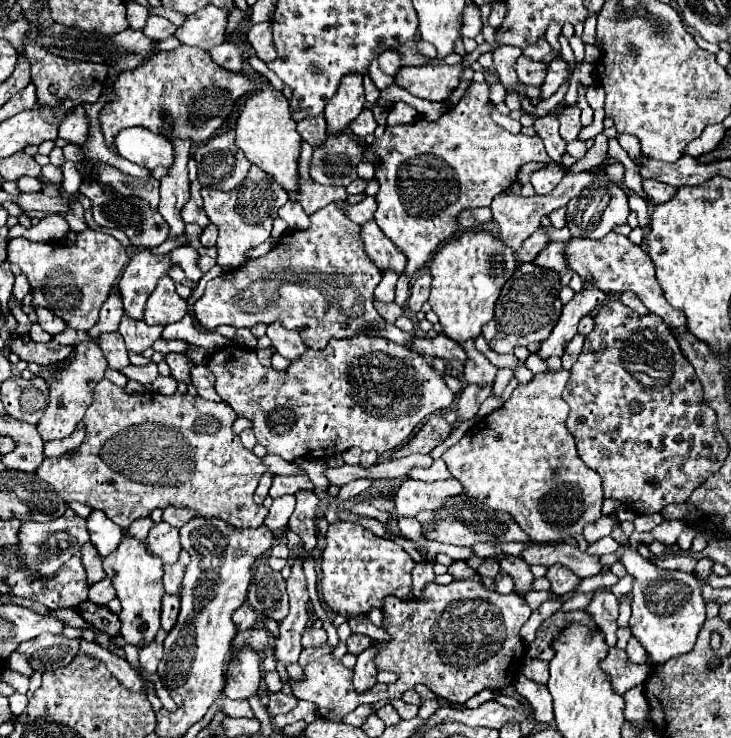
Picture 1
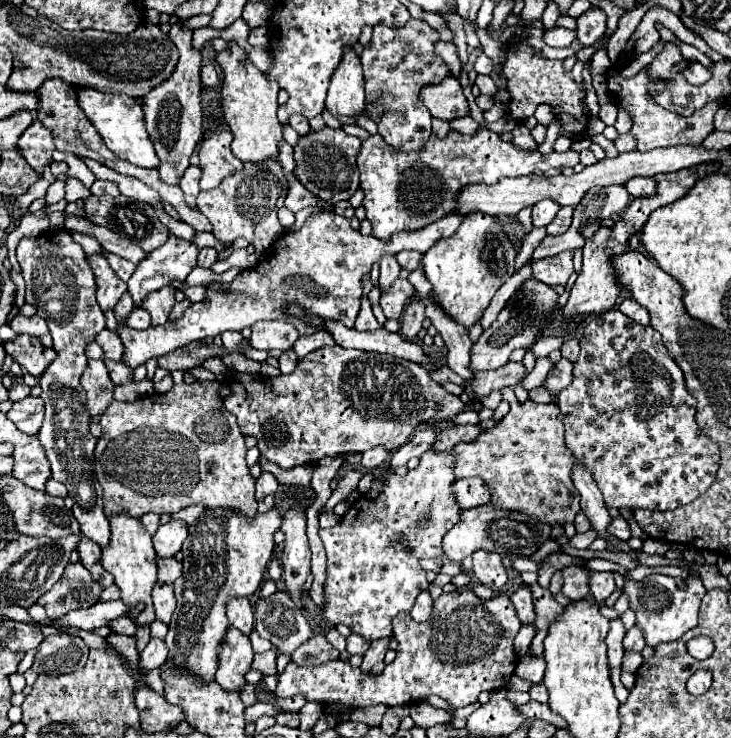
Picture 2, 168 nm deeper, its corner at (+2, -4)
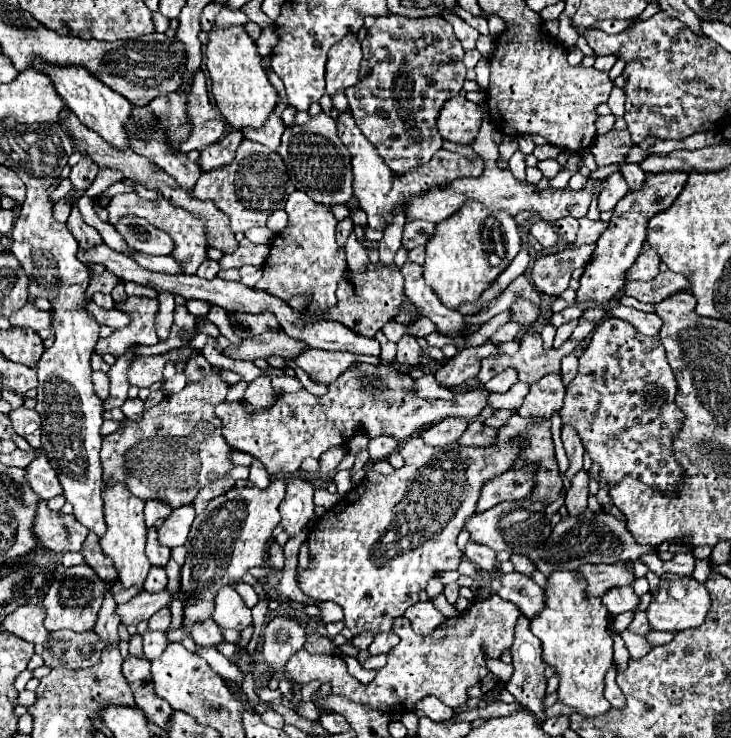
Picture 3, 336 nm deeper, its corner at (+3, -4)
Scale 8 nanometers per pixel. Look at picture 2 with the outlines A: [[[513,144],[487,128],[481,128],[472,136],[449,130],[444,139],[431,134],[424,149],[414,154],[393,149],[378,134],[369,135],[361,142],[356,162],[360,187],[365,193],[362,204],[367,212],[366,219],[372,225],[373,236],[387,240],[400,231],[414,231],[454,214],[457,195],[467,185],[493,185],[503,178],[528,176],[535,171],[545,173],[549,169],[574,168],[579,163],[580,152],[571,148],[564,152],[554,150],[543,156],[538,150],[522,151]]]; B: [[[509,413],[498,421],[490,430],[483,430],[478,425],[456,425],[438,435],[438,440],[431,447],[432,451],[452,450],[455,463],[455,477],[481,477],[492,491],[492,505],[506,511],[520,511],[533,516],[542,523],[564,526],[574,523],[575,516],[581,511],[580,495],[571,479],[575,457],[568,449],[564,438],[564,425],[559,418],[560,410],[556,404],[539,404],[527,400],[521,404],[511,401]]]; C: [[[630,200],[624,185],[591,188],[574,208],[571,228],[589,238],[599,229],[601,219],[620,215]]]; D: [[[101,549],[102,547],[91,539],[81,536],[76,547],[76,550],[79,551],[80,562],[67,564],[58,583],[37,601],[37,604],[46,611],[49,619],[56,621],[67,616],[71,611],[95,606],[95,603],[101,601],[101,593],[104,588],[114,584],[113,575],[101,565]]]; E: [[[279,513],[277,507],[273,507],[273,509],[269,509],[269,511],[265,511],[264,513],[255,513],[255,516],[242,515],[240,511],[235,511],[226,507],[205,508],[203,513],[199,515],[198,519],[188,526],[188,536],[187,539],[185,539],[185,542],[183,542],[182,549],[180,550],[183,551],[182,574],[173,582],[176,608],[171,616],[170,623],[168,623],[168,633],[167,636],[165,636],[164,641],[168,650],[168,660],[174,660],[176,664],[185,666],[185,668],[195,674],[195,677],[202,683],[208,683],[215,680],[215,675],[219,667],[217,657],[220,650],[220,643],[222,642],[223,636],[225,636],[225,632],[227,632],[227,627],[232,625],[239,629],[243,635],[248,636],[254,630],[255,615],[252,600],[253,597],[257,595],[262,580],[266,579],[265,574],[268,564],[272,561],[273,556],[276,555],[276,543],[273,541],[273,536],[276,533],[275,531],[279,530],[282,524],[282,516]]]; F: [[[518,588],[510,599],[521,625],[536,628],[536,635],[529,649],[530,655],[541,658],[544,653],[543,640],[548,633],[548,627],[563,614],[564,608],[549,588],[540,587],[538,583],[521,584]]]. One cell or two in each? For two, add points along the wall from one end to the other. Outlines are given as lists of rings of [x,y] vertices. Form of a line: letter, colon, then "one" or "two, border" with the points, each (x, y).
A: one
B: two, border (484, 430), (473, 441), (458, 443), (452, 450)
C: one
D: two, border (80, 561), (91, 575), (104, 587)
E: two, border (252, 599), (238, 596), (226, 601), (225, 614), (230, 624)
F: two, border (528, 585), (532, 606), (536, 627)

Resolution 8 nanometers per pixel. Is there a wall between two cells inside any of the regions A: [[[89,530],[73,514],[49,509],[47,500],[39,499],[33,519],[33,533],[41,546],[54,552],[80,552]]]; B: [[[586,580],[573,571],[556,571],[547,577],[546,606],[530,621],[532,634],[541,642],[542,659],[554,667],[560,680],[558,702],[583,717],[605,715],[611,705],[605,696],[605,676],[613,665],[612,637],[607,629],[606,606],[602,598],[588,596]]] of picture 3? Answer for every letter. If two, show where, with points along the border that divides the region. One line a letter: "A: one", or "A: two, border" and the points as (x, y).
A: one
B: one

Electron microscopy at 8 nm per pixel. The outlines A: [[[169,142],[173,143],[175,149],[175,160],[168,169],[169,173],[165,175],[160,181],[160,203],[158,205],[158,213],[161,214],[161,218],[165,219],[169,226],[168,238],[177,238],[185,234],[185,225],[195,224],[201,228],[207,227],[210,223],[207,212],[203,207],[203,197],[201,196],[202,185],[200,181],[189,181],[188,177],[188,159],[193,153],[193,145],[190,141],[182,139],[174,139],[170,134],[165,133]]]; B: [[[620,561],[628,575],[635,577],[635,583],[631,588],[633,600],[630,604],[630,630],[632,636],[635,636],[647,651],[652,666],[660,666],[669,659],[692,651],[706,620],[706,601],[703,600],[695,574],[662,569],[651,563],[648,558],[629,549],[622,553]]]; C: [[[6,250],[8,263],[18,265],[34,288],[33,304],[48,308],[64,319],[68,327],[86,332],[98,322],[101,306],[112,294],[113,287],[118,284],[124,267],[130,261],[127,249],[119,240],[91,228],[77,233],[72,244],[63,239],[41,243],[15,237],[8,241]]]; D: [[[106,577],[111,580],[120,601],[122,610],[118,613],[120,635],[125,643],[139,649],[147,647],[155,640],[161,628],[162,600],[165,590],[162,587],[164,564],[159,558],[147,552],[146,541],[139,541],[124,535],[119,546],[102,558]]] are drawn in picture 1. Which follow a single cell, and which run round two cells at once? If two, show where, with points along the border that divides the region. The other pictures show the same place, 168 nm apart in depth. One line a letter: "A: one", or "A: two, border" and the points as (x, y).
A: two, border (190, 182), (189, 197), (180, 210), (180, 217), (185, 224)
B: one
C: one
D: one

